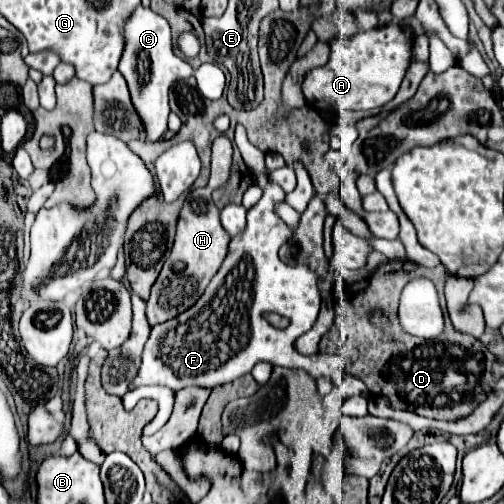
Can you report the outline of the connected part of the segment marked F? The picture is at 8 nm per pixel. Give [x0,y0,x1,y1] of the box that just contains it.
[132,174,340,390]

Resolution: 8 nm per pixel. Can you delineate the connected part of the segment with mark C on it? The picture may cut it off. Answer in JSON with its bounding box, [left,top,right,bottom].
[118,6,190,142]

